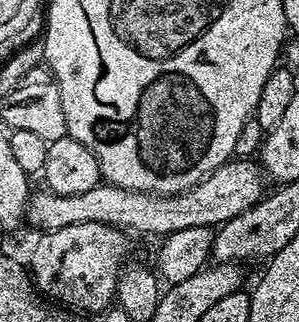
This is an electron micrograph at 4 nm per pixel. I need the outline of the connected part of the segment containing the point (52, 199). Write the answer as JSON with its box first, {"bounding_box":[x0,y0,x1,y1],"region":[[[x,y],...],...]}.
{"bounding_box":[26,158,266,233],"region":[[[233,158],[227,164],[218,166],[206,179],[176,196],[153,196],[146,192],[131,192],[107,182],[101,182],[84,194],[59,196],[51,190],[33,191],[28,197],[26,213],[27,227],[40,228],[41,233],[62,230],[82,222],[115,224],[121,229],[137,228],[140,232],[177,232],[190,230],[190,226],[215,226],[226,223],[230,218],[253,208],[266,195],[265,173],[249,159]]]}

